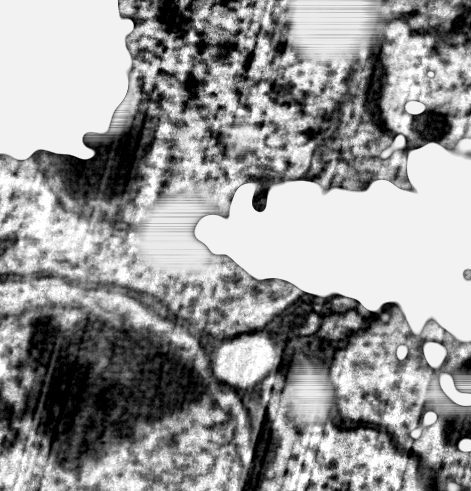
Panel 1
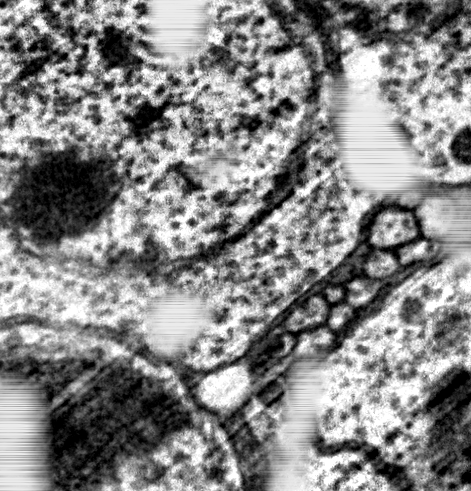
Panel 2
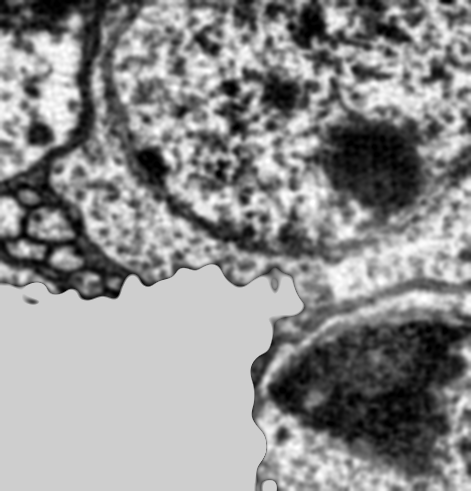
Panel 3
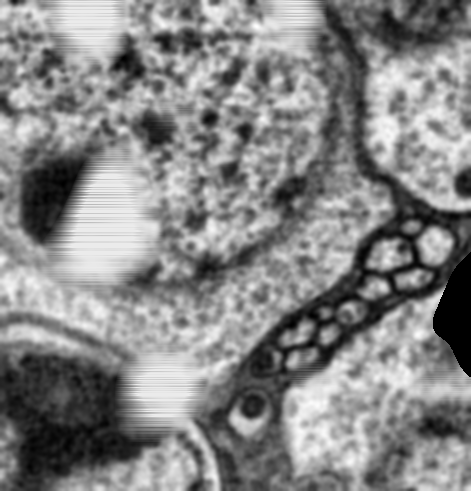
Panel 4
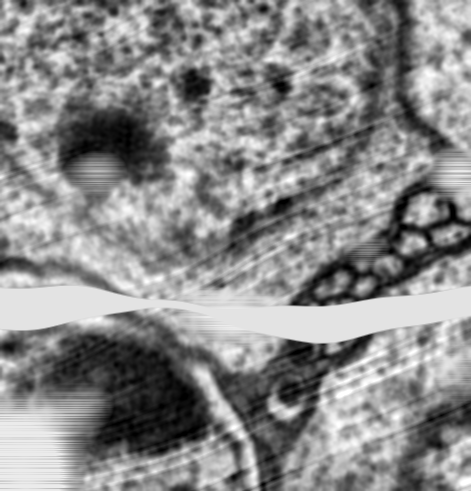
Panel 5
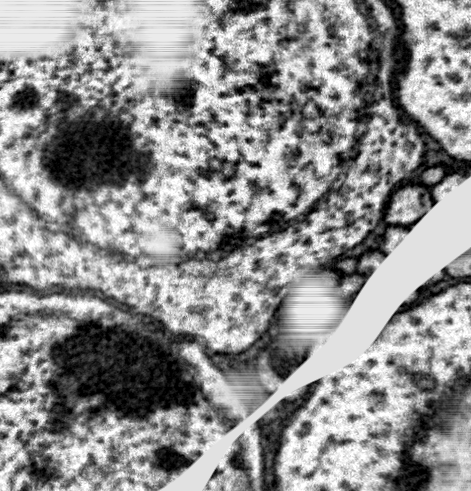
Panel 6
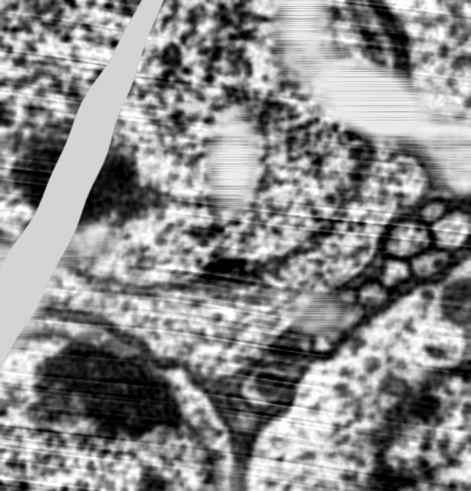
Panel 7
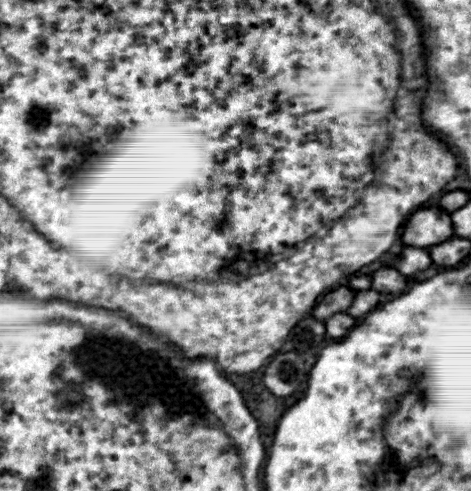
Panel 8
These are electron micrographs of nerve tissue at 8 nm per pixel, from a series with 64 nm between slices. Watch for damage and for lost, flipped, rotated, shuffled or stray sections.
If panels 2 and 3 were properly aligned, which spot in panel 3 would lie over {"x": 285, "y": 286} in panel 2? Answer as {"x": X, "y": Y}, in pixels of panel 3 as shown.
{"x": 162, "y": 271}

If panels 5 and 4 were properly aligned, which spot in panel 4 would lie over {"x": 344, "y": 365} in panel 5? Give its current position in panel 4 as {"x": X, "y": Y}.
{"x": 306, "y": 378}

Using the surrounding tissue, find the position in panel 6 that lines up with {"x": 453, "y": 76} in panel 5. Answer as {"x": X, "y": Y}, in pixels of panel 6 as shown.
{"x": 440, "y": 78}

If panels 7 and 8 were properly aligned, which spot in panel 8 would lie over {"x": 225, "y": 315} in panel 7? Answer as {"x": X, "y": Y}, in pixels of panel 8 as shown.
{"x": 247, "y": 304}

